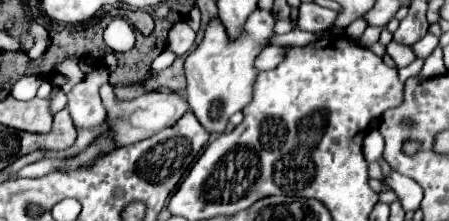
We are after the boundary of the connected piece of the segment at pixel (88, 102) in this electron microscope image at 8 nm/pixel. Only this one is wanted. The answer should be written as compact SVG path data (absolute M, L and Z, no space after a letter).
M104 68L92 72L86 76L86 80L68 94L68 112L72 114L72 120L76 128L90 130L90 128L100 128L106 118L106 110L100 102L100 86L108 82L108 72Z

